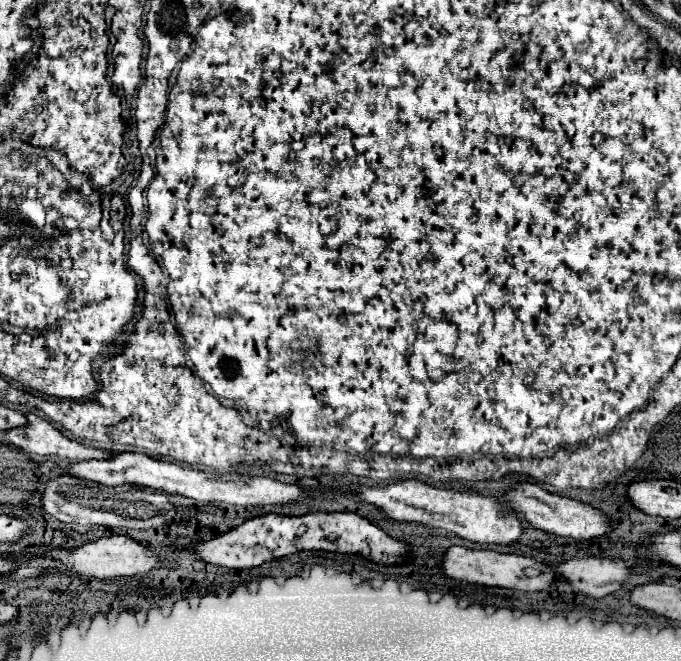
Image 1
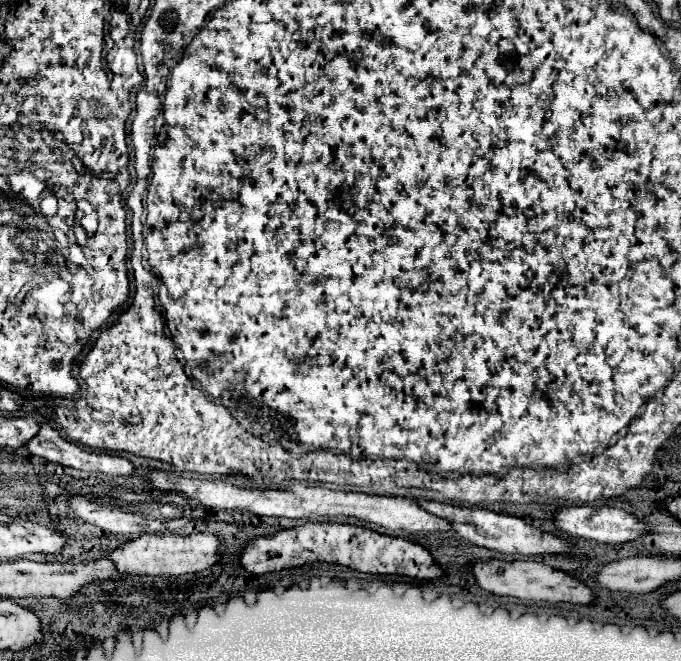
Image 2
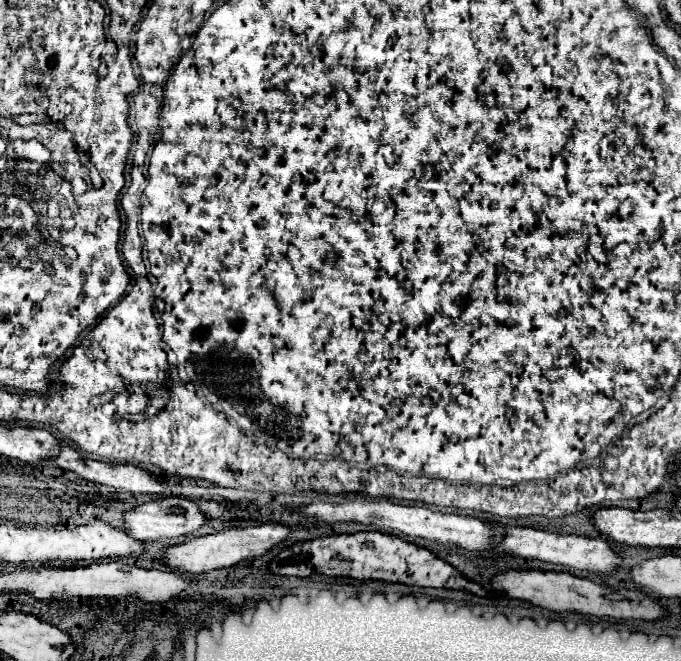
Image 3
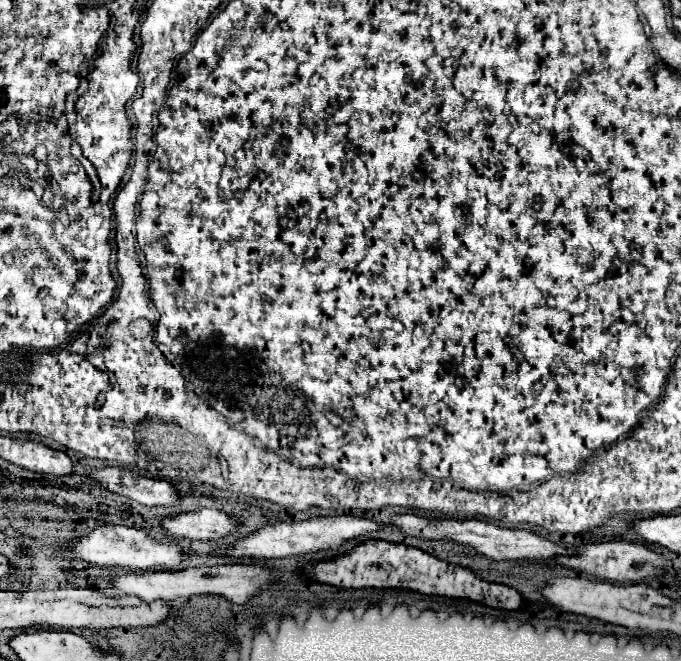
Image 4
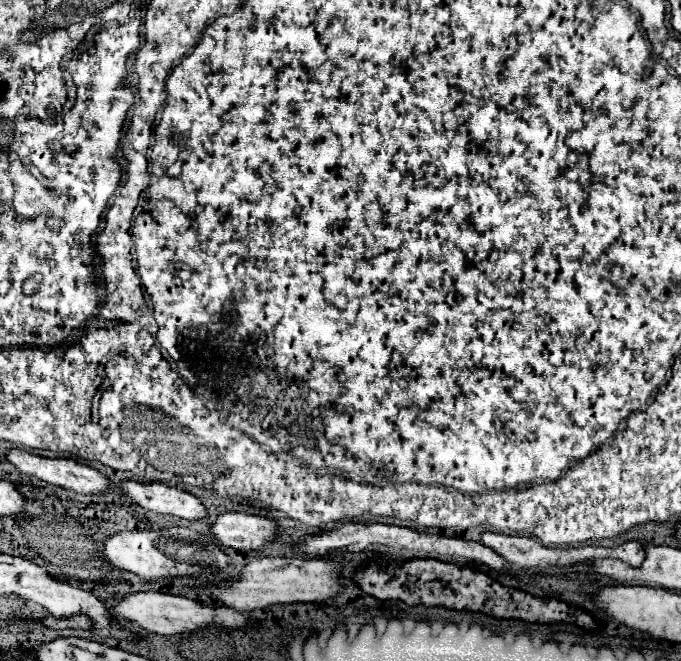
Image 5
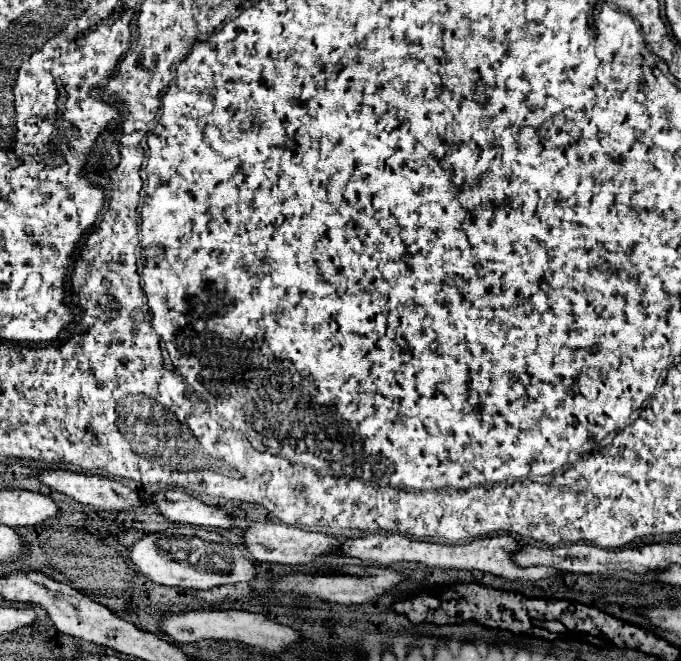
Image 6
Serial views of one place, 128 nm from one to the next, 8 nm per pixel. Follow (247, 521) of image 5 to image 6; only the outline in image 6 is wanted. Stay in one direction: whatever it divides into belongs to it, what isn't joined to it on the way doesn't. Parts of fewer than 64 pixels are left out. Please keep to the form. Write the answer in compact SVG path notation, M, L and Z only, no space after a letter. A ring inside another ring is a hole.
M254 522L252 526L244 530L244 546L252 554L252 558L258 562L278 562L278 564L302 566L302 564L308 564L314 556L336 552L340 542L334 536L306 532L302 528L286 526L282 522Z

